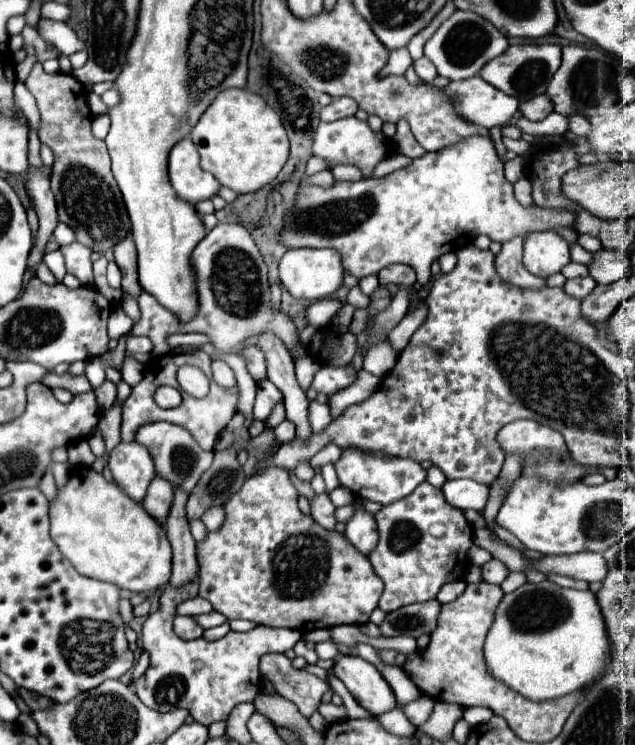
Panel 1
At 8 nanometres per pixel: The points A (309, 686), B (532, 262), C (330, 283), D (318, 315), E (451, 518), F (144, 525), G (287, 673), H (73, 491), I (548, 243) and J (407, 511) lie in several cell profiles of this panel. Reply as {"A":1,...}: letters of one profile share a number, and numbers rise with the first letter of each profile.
{"A":1,"B":2,"C":3,"D":4,"E":5,"F":6,"G":1,"H":6,"I":2,"J":5}

